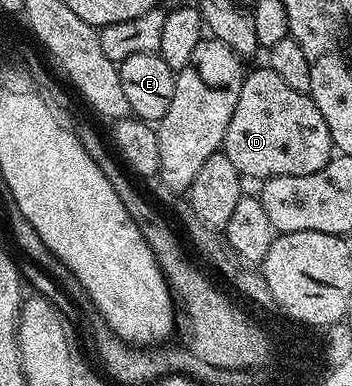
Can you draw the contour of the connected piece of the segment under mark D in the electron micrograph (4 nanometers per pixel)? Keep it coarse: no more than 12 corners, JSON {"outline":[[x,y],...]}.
{"outline":[[271,67],[243,77],[221,151],[256,182],[321,170],[329,126]]}

